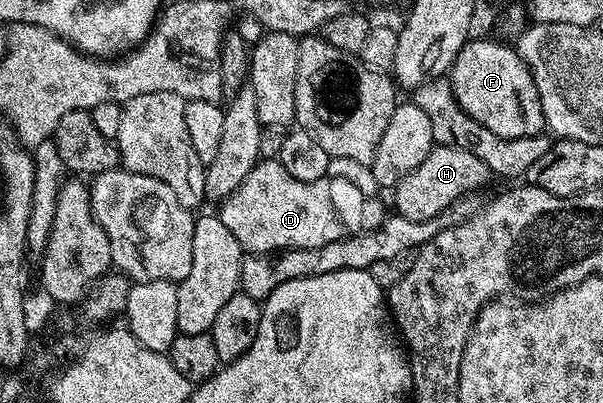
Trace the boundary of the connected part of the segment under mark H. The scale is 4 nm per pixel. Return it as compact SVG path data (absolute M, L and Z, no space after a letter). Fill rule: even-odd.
M437 144L423 158L423 162L403 182L399 182L392 189L393 204L396 215L403 218L411 218L411 222L427 222L431 218L448 212L459 200L464 200L470 194L477 194L485 183L491 180L491 173L487 162L475 158L468 150L459 150L455 146L443 146Z

